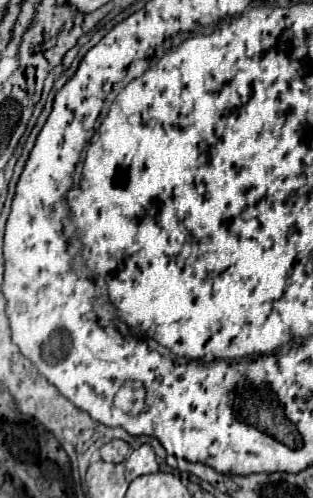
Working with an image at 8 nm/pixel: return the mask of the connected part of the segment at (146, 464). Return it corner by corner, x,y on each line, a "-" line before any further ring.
143,444
137,450
133,450
133,454
125,460
125,478
129,482
135,480
137,476
153,474
157,470
159,470
159,466
157,466
157,460
155,460
155,452
149,444

